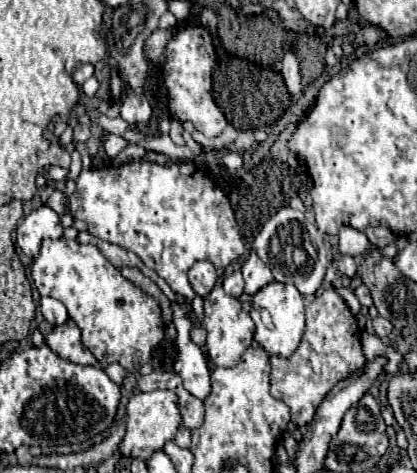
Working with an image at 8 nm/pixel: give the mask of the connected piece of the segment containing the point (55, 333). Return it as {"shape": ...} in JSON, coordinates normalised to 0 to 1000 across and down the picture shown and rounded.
{"shape":[[[161,674],[151,687],[137,687],[108,708],[108,729],[132,742],[141,755],[161,763],[180,763],[194,772],[237,772],[223,746],[194,725],[194,696],[180,679]]]}

